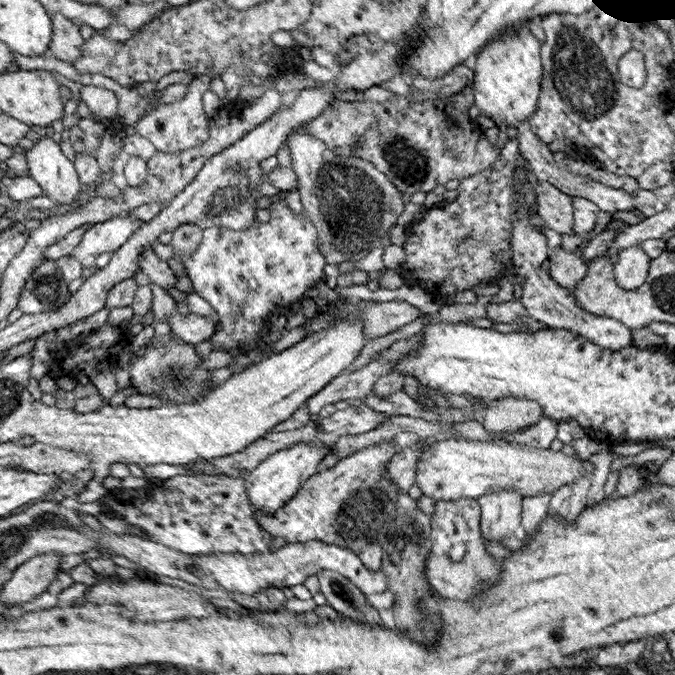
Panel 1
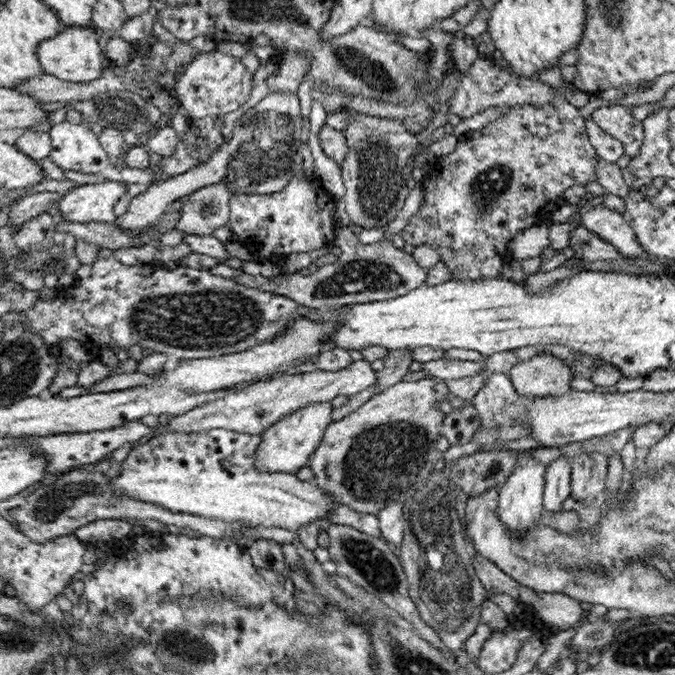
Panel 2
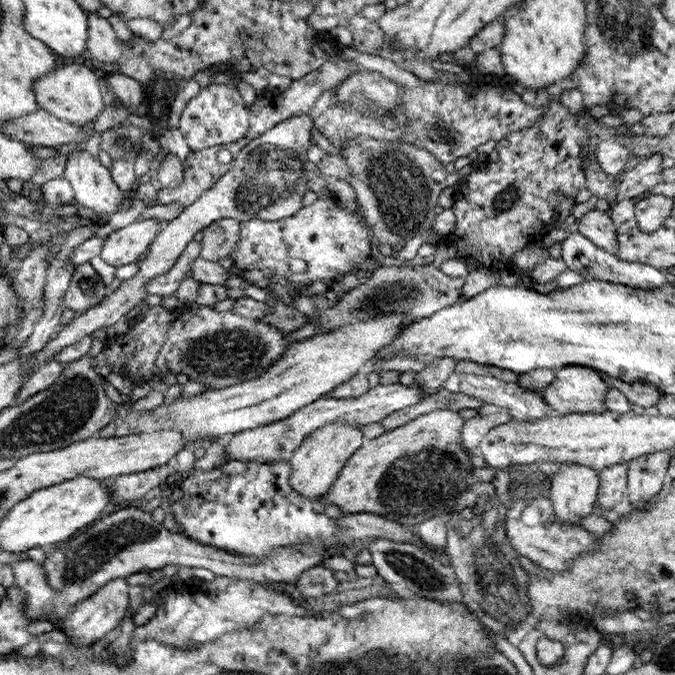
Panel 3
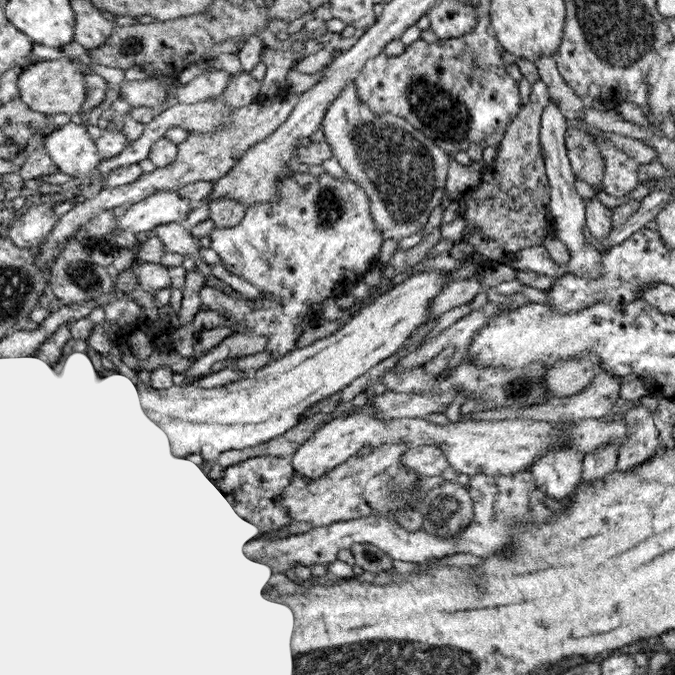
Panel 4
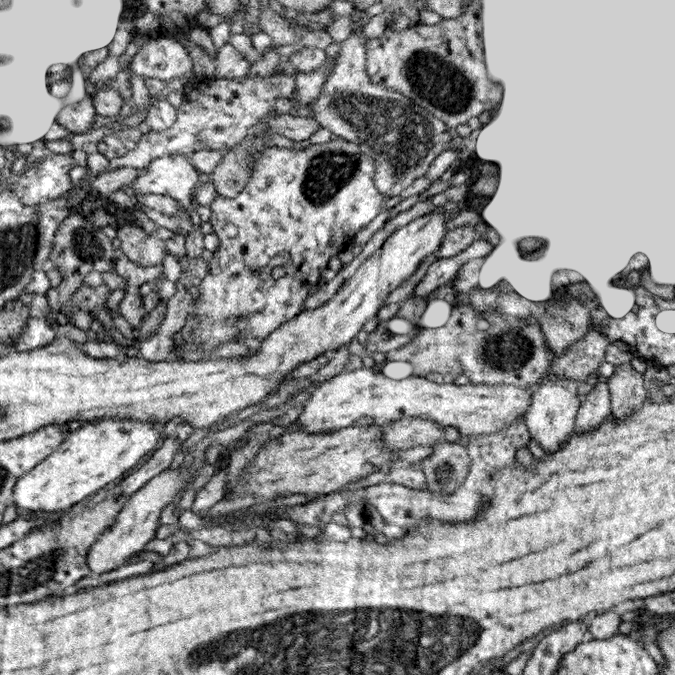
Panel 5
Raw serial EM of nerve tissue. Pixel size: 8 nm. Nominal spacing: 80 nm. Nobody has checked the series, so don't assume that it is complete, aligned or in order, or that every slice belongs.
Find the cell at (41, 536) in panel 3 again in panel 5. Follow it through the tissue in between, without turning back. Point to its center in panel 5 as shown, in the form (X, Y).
(88, 458)

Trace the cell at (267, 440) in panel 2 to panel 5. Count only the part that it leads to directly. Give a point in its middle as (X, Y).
(474, 410)

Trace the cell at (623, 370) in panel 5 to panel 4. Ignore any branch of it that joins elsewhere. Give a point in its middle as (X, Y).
(641, 442)

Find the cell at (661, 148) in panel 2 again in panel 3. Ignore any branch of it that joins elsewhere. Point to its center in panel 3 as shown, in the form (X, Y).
(639, 180)

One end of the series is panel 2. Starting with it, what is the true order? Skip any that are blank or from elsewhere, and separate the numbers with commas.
2, 3, 1, 4, 5

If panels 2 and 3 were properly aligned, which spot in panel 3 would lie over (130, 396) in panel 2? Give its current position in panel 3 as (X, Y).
(169, 432)

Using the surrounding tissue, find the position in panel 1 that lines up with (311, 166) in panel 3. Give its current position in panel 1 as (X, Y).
(273, 182)

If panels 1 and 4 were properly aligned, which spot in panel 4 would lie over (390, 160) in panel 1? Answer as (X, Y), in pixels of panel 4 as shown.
(428, 119)

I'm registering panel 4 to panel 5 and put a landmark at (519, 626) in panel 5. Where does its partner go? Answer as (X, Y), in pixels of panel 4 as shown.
(527, 661)

